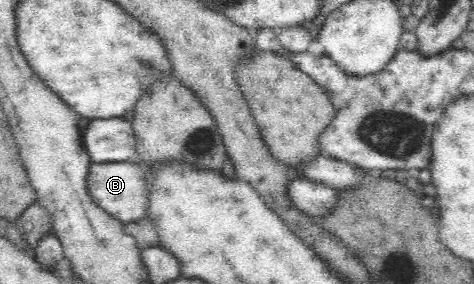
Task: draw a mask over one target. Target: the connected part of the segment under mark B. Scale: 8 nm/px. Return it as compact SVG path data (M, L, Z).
M130 160L115 163L92 162L87 176L89 195L101 209L124 225L140 221L148 215L147 206L150 196L150 187L148 187L145 172L146 170L140 164Z

